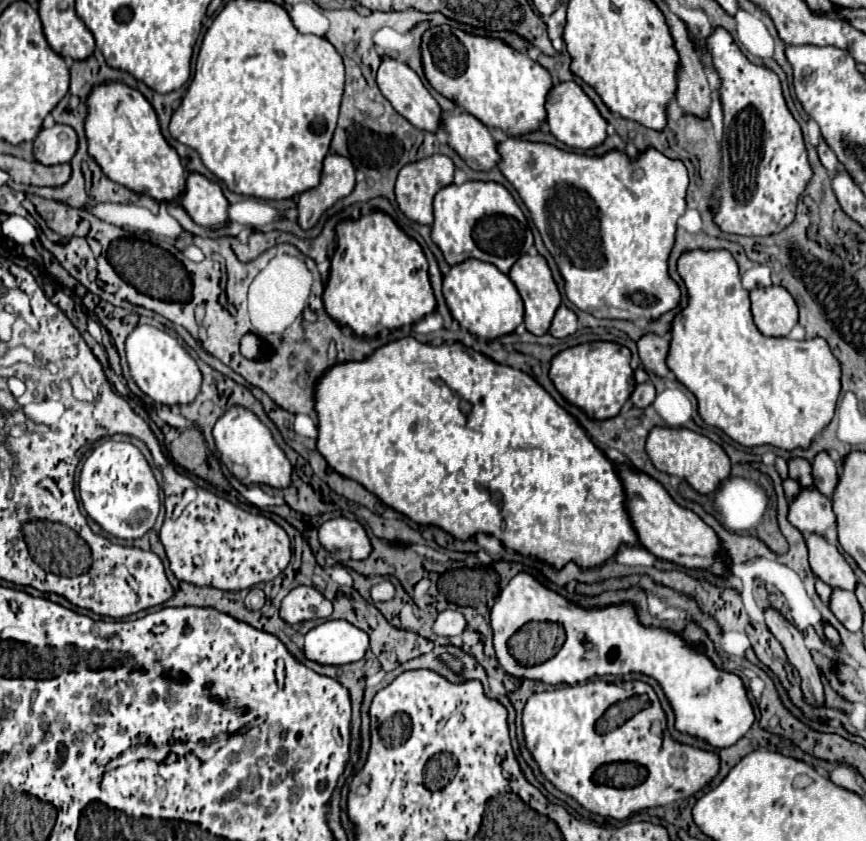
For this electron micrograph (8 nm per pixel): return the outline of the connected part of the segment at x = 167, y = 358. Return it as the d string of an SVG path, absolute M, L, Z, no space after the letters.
M161 329L153 331L133 331L125 343L127 363L131 377L143 393L147 393L155 403L163 405L187 405L199 395L201 371L195 359L185 351L185 347L169 333Z

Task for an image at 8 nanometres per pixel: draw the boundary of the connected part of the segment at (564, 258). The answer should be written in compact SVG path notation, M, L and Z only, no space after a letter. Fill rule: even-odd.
M507 137L505 141L497 143L497 151L499 151L497 167L505 175L505 179L517 189L517 193L523 199L525 207L529 209L531 219L533 219L535 227L539 229L545 247L549 249L549 253L557 261L557 267L559 267L559 271L561 271L561 275L565 279L565 293L567 293L567 297L571 299L573 305L577 305L581 311L587 311L587 313L591 313L595 317L629 319L629 321L639 319L639 317L657 319L661 313L665 313L665 311L669 311L669 309L673 309L677 305L679 289L677 289L677 283L667 273L667 257L669 257L673 241L675 241L675 223L687 209L685 195L687 195L687 187L689 187L689 175L687 175L685 165L679 163L679 159L667 159L667 155L663 155L655 147L647 147L645 151L637 153L637 159L631 159L625 151L619 151L619 149L611 149L605 155L587 155L587 153L577 153L577 151L561 151L555 145L537 143L537 141L525 141L525 139L519 139L519 137ZM633 167L641 167L645 171L643 179L639 179L639 181L631 179Z

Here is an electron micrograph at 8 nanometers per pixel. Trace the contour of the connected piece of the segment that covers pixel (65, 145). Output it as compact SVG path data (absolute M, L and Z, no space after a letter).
M53 125L39 129L33 141L35 159L43 165L67 163L77 151L77 135L67 125Z

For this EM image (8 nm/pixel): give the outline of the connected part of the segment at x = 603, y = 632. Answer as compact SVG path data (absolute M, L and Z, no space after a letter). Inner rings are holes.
M517 573L509 581L509 585L505 589L501 589L497 603L491 609L491 627L493 627L493 645L495 645L497 661L509 675L543 681L547 685L559 685L559 683L577 685L577 683L583 683L591 677L601 677L601 675L609 675L609 673L645 673L645 675L657 679L661 683L665 695L669 697L669 701L675 709L675 727L681 733L689 733L699 739L705 739L713 747L731 747L733 743L737 743L741 737L745 737L749 733L749 729L755 721L755 711L753 711L751 701L747 697L745 683L739 675L719 669L707 657L703 643L687 643L681 637L681 633L675 633L671 629L645 627L639 621L635 605L629 601L613 603L609 607L585 609L585 607L569 601L567 597L551 591L549 587L541 585L533 575ZM531 619L551 619L553 623L563 625L565 633L567 633L567 641L561 647L559 655L555 655L555 659L549 659L547 663L539 663L539 667L519 667L519 663L515 663L515 659L511 659L511 653L507 651L507 639L511 639L511 635L515 635L515 631L519 631L519 627L523 627L523 623L531 623Z

